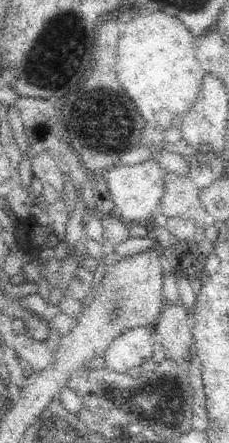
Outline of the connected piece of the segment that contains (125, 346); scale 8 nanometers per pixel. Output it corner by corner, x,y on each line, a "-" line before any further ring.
135,328
117,337
102,357
107,363
105,367
117,373
125,373
125,369
139,367
151,355
153,355
153,341
149,329

